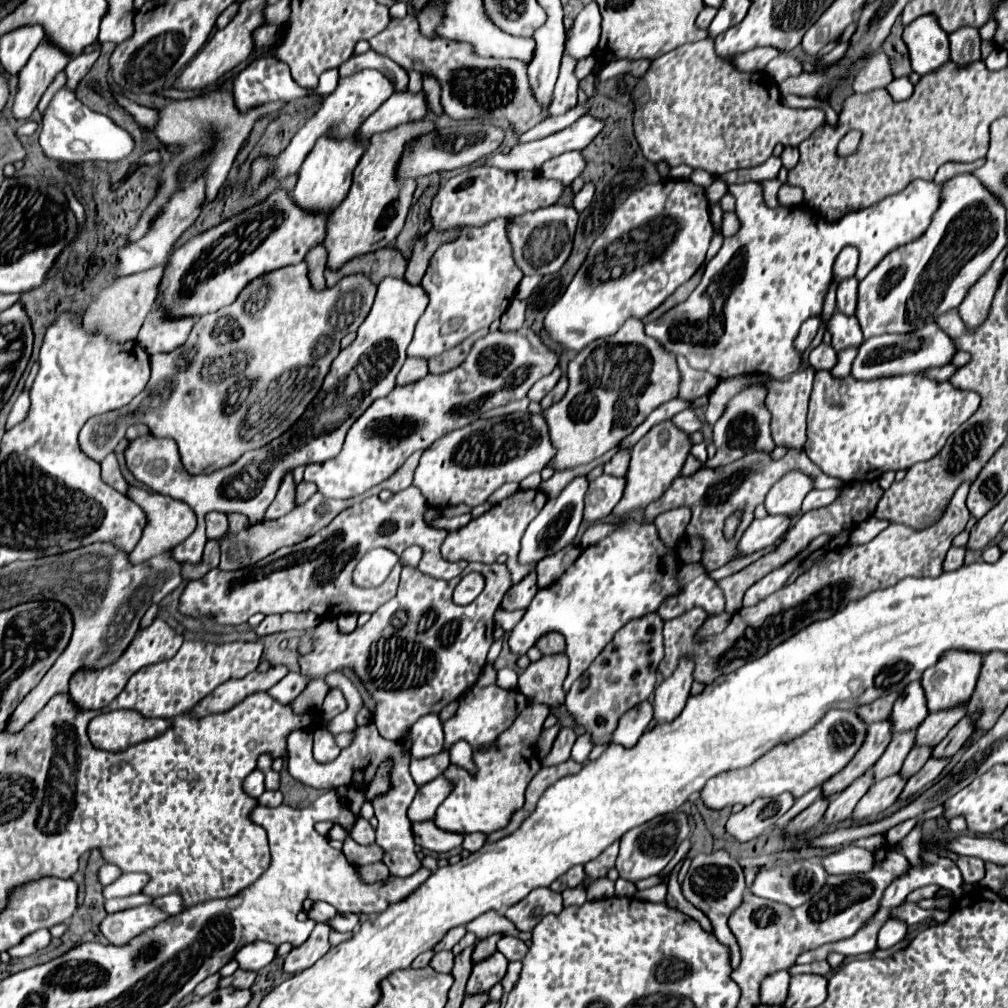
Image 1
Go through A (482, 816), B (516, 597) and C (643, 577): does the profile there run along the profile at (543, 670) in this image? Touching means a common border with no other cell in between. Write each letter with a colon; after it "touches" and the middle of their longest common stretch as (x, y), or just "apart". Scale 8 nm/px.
A: touches (541, 702)
B: apart
C: touches (567, 671)

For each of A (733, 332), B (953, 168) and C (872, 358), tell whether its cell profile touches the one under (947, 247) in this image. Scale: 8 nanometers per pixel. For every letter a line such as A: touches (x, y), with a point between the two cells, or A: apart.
A: touches (911, 240)
B: touches (958, 174)
C: touches (899, 333)

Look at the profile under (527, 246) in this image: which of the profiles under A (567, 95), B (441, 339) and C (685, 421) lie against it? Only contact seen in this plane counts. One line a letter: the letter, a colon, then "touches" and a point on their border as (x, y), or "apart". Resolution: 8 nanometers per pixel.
A: apart
B: touches (511, 249)
C: apart

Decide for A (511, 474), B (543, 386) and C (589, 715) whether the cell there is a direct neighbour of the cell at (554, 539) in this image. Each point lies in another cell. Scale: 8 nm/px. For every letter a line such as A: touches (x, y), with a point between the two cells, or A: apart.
A: apart
B: apart
C: apart

